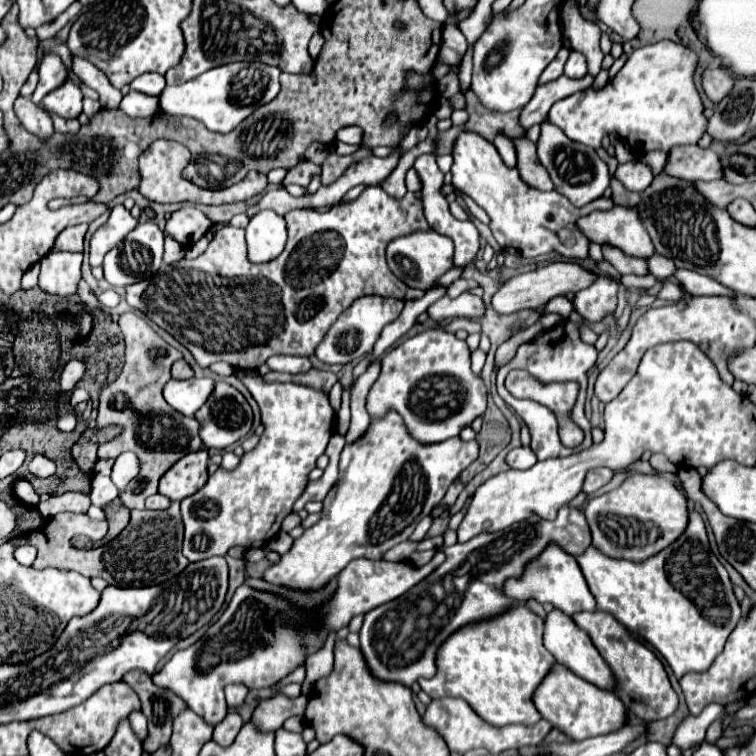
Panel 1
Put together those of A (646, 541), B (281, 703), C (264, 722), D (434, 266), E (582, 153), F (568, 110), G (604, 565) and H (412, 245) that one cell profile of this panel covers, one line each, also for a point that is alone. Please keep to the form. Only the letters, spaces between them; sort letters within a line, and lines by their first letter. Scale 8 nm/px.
A
B C
D H
E
F
G

